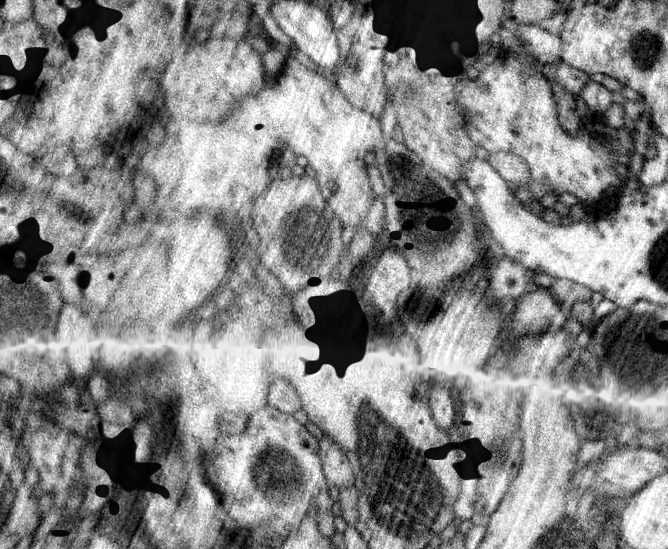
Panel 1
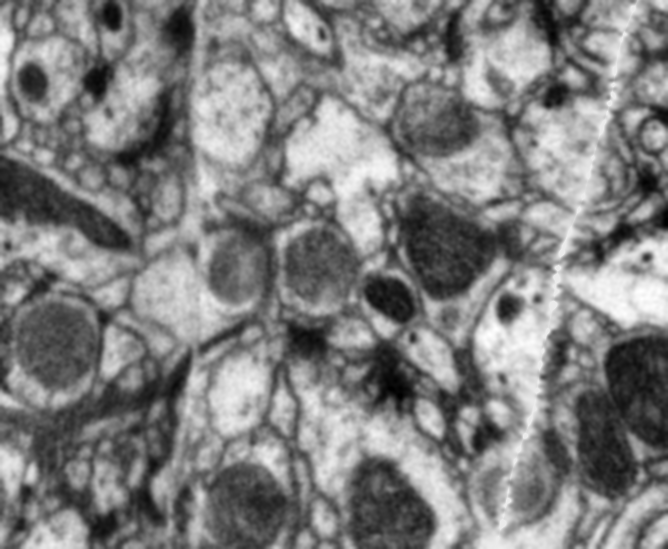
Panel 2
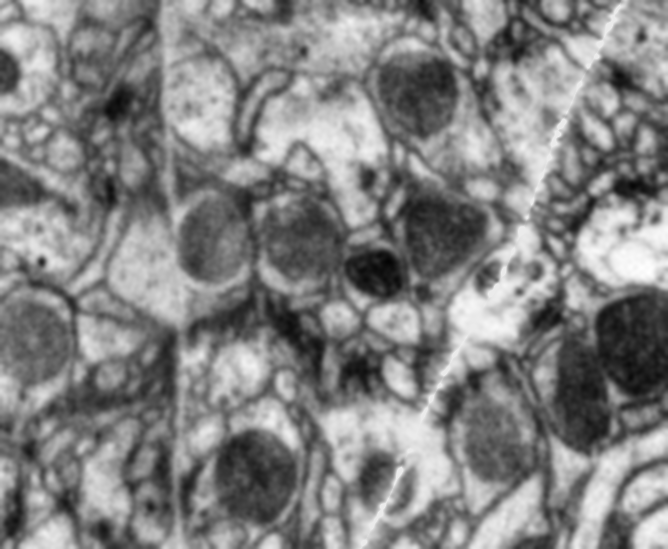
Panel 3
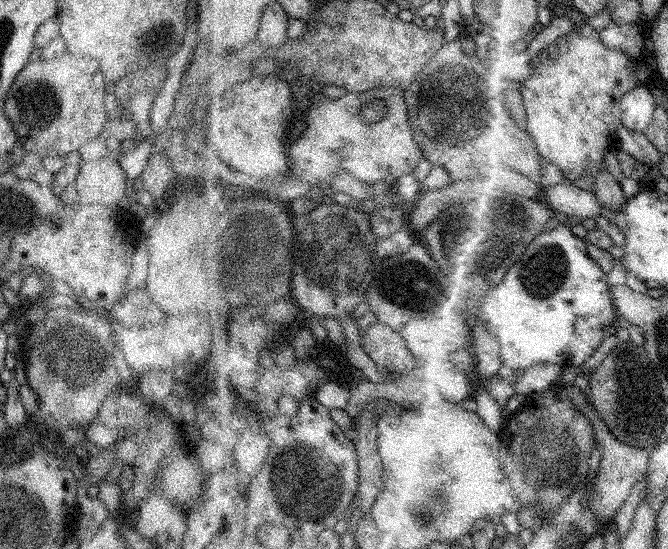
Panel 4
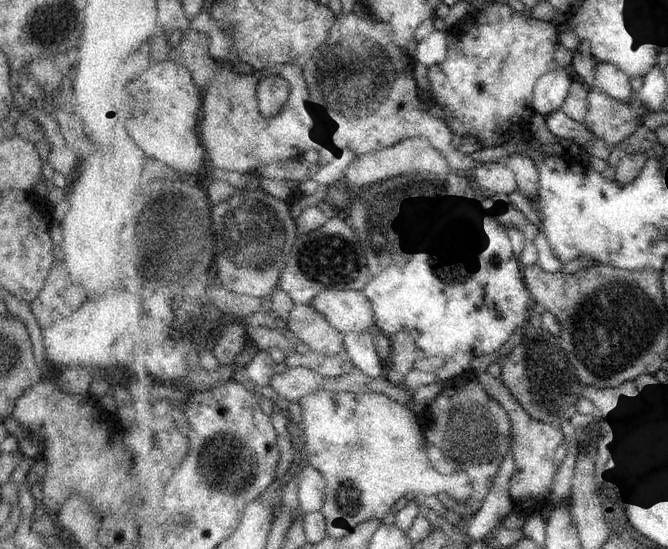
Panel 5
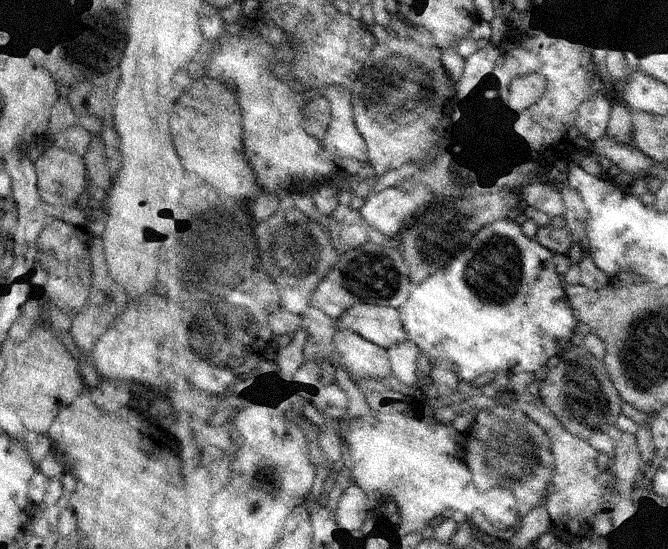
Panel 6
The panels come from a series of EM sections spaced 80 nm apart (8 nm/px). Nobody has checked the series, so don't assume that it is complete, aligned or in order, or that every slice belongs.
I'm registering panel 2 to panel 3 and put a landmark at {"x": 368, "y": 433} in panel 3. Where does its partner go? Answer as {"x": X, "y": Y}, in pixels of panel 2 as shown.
{"x": 380, "y": 465}

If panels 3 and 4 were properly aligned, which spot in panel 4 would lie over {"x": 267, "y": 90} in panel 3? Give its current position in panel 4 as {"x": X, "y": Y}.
{"x": 319, "y": 105}

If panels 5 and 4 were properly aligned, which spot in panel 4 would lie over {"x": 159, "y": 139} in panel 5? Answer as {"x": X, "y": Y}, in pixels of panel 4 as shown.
{"x": 248, "y": 156}

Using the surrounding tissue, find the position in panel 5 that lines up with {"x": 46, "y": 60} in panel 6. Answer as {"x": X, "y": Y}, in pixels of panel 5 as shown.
{"x": 1, "y": 47}

